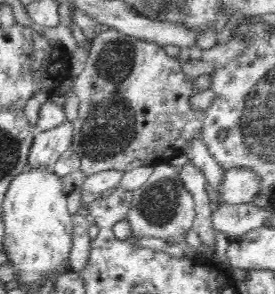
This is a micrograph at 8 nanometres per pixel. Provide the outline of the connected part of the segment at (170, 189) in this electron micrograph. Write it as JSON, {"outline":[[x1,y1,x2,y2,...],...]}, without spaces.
{"outline":[[168,162,155,165,143,186,132,194,131,208,125,214,125,221,129,222,131,228,131,237,161,238,165,243,185,241,185,236,193,228,195,220,194,197,185,189,173,165]]}

